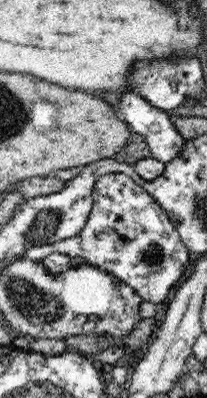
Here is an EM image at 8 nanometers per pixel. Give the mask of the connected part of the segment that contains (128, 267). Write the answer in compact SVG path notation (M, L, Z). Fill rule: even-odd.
M119 173L103 174L93 186L93 208L77 236L25 250L25 258L43 261L59 252L73 262L83 262L112 273L134 288L143 301L158 305L183 276L189 264L189 249L181 240L165 209L132 178Z

